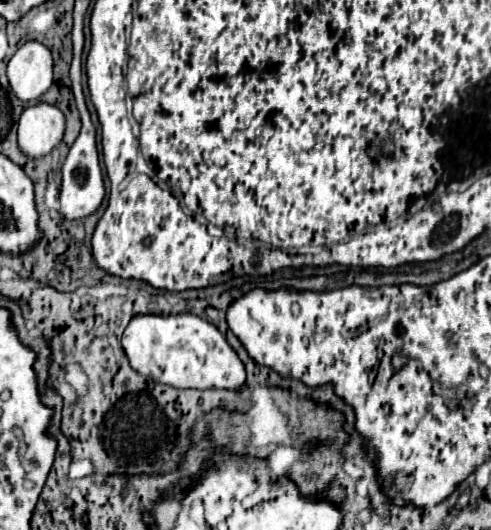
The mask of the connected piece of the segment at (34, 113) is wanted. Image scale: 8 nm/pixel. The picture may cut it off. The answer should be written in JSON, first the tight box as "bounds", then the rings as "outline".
{"bounds":[18,103,64,159],"outline":[[[38,103],[26,107],[18,121],[18,147],[28,159],[40,159],[62,143],[64,131],[64,115],[54,105]]]}

